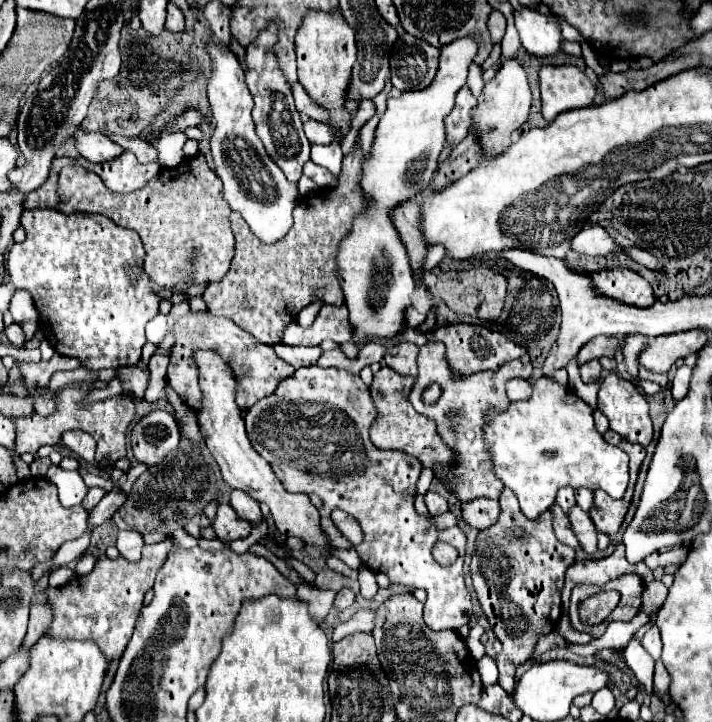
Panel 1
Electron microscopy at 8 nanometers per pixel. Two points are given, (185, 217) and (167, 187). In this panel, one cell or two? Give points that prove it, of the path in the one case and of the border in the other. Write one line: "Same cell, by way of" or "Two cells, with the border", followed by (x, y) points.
Same cell, by way of (174, 201)

